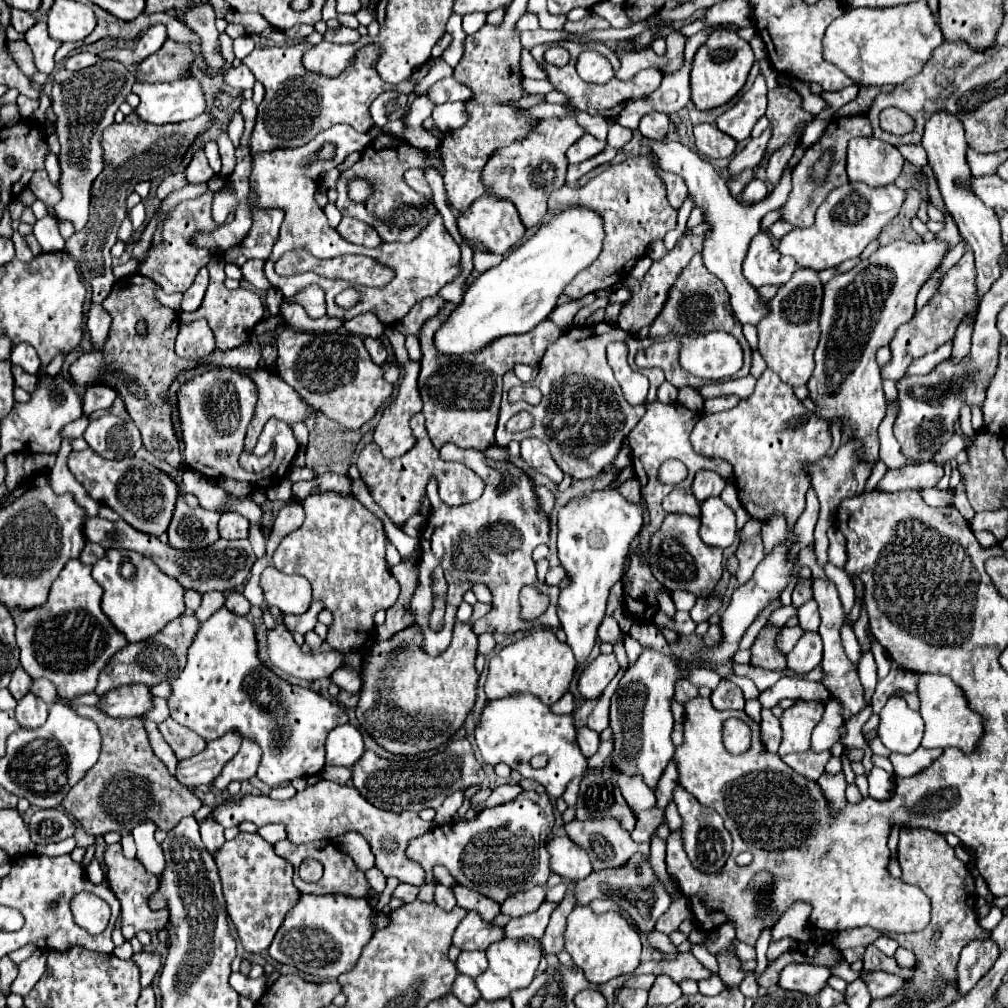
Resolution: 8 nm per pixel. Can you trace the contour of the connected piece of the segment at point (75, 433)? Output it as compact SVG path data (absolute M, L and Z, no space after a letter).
M81 416L77 422L71 422L71 426L67 426L63 430L63 436L71 436L71 438L79 438L83 436L85 428L89 426L89 416Z

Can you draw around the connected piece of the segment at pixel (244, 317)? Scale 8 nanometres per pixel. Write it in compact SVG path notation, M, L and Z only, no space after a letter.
M211 258L211 262L207 264L209 268L209 288L207 288L207 294L203 298L203 304L197 312L193 314L181 314L181 320L183 322L195 322L197 318L205 318L209 322L209 328L213 330L215 334L215 340L217 340L217 348L219 350L231 350L235 346L241 346L243 342L247 342L249 338L249 332L253 332L255 324L259 322L259 316L263 312L263 306L261 306L261 298L253 292L253 290L227 290L223 280L225 280L225 272L223 272L223 258Z

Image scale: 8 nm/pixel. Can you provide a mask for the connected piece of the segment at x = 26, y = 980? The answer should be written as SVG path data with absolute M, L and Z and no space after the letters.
M35 950L25 962L21 962L19 976L11 984L11 992L25 996L45 972L45 958L47 958L47 950Z

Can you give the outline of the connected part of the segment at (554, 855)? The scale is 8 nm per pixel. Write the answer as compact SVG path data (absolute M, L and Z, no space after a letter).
M567 836L549 840L547 850L551 854L551 872L559 874L569 882L587 878L593 872L587 852L573 844Z

